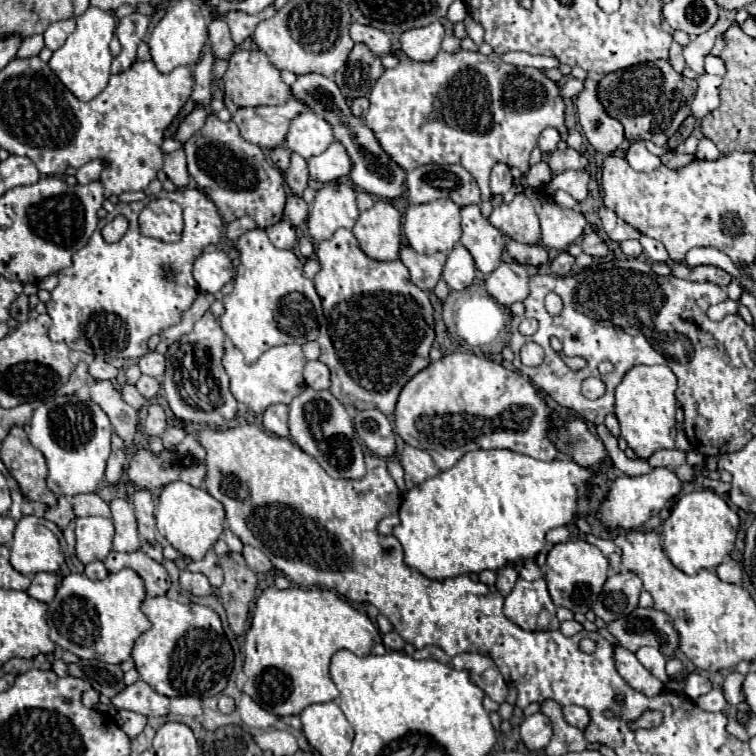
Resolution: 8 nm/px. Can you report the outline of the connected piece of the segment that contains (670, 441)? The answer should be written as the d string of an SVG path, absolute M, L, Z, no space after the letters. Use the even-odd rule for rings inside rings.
M635 366L615 392L615 416L621 424L621 436L639 458L649 458L663 448L675 448L675 400L677 378L669 366Z

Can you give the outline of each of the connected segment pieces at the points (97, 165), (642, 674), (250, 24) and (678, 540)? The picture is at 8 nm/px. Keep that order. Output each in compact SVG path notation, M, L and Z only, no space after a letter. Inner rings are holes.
M87 162L85 166L81 166L79 170L77 170L77 182L79 184L89 184L89 182L95 182L95 180L99 180L99 174L101 174L101 170L103 170L103 164L101 162Z
M613 646L613 658L615 658L615 668L621 674L621 678L633 688L639 690L647 696L655 696L663 690L663 682L655 678L651 672L647 672L641 662L635 658L633 652L629 652L623 646Z
M269 6L259 14L243 14L243 12L231 12L225 16L225 22L229 24L231 30L231 40L235 46L239 46L243 40L247 40L249 36L253 36L255 28L259 22L271 18L275 14L275 8Z
M695 490L689 494L683 494L677 504L671 510L671 516L663 522L663 548L669 560L685 574L697 574L703 568L717 568L723 558L733 550L735 536L739 530L739 516L735 510L727 506L727 502L717 496L713 490Z

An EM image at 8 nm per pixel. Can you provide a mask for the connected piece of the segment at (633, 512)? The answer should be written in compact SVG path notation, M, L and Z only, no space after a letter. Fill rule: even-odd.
M655 468L651 474L645 476L619 476L599 508L599 518L607 528L639 528L651 516L657 516L665 508L665 504L681 492L681 486L681 480L667 468Z

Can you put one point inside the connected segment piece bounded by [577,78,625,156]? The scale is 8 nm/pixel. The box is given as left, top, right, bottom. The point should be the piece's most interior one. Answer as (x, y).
(605, 134)

